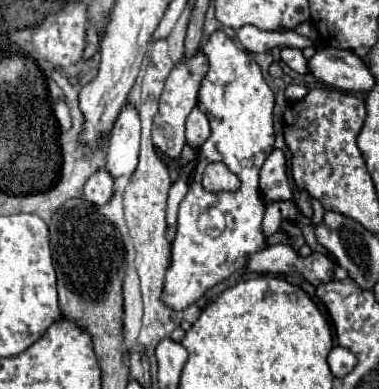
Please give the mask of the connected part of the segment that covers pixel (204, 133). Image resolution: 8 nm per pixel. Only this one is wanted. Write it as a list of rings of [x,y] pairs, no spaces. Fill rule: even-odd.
[[[195,106],[187,116],[187,144],[199,148],[209,138],[209,134],[211,134],[209,118],[199,106]]]

